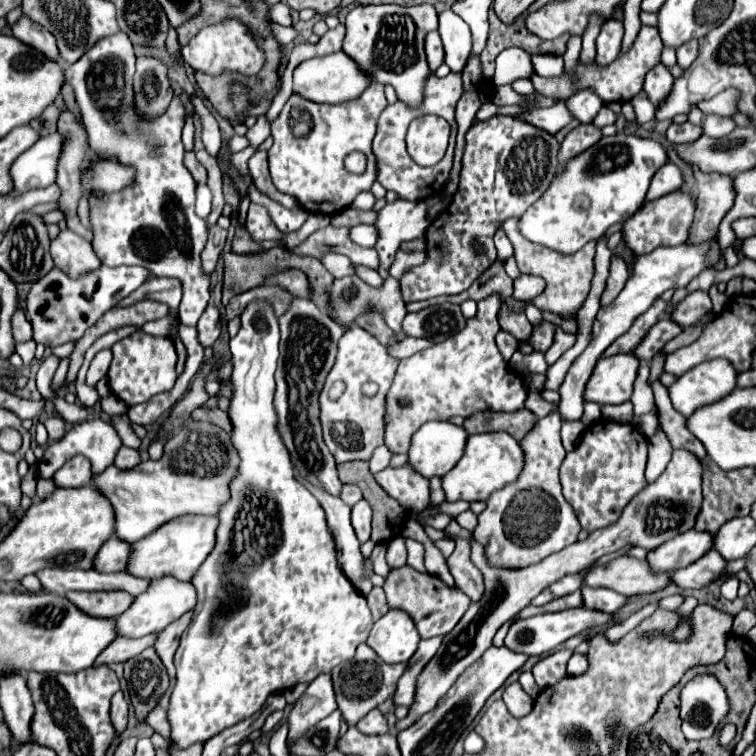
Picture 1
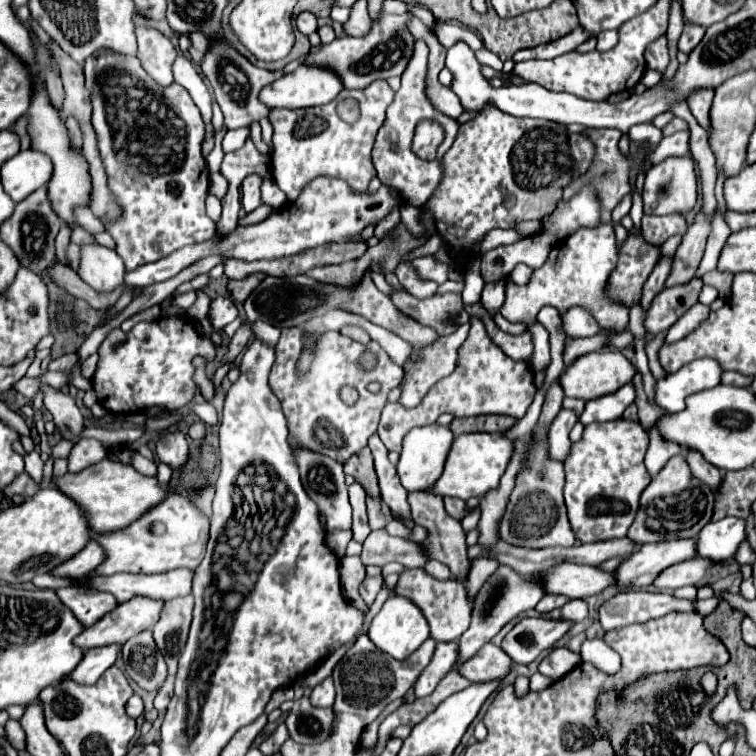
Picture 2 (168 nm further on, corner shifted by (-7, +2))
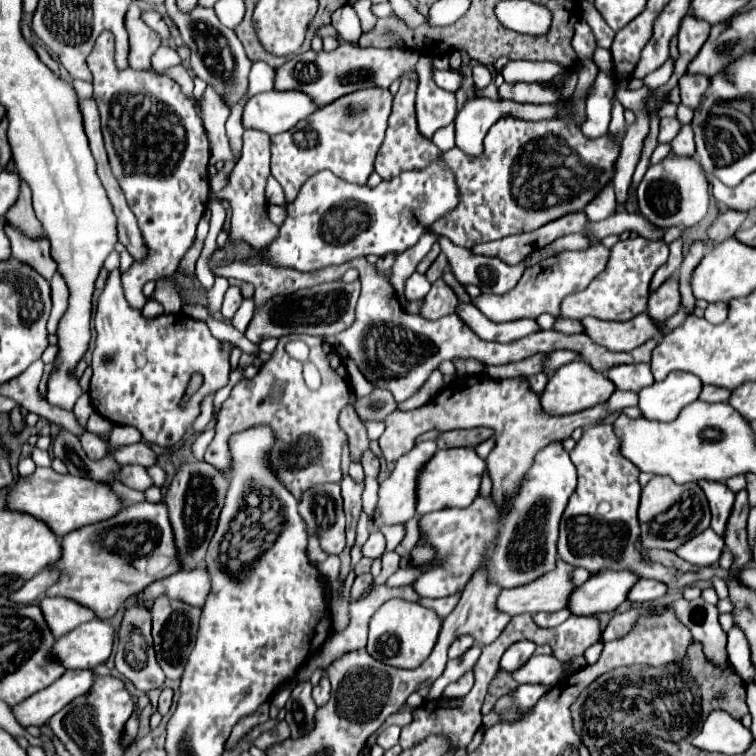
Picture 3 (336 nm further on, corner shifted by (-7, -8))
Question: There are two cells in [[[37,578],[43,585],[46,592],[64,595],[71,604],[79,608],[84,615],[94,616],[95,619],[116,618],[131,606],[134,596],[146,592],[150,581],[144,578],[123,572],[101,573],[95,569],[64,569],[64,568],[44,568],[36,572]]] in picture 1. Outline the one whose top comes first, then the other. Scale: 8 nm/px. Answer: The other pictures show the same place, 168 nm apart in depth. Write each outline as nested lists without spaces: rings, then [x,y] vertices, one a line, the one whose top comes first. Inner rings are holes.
[[[44,568],[36,572],[46,592],[64,595],[69,591],[111,592],[125,591],[130,596],[146,592],[150,581],[123,572],[101,573],[95,569]]]
[[[69,591],[64,596],[84,615],[94,616],[95,619],[115,619],[131,606],[134,599],[125,591]]]

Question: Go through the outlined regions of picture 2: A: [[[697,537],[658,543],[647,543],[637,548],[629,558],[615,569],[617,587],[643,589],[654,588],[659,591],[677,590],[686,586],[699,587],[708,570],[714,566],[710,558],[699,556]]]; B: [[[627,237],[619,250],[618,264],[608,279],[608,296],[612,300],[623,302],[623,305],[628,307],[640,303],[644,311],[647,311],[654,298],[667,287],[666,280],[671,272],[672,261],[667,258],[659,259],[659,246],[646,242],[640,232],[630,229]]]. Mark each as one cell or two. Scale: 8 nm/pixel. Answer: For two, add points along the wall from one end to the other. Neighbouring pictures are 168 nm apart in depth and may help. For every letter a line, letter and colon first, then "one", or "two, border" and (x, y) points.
A: two, border (698, 555), (667, 567), (652, 582), (652, 586)
B: two, border (659, 259), (641, 287), (639, 302)

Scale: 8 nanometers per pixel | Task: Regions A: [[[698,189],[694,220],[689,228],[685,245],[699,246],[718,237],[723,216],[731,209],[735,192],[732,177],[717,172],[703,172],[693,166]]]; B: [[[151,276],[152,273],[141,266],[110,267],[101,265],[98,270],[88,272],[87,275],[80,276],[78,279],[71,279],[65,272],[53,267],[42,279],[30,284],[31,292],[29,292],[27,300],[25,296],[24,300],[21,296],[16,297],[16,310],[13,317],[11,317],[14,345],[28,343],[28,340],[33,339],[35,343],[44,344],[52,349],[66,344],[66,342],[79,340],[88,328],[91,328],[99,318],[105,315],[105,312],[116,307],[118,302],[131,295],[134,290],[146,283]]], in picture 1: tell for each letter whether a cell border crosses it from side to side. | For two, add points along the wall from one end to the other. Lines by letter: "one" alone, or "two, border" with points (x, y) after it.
A: one
B: two, border (24, 300), (25, 314), (31, 324), (33, 338)

